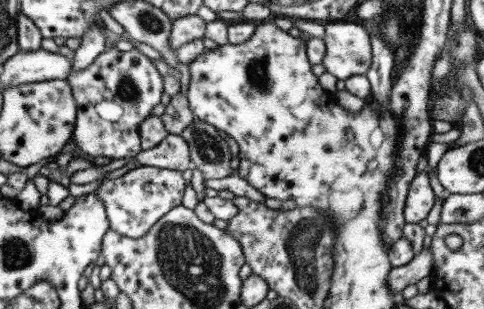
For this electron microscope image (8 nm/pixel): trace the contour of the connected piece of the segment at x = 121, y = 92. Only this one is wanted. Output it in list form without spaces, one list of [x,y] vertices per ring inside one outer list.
[[[109,48],[102,52],[92,64],[84,69],[70,70],[66,76],[66,83],[72,91],[76,104],[76,120],[71,140],[80,154],[86,156],[104,156],[114,160],[116,158],[133,157],[140,148],[138,130],[140,124],[151,115],[150,111],[160,102],[163,93],[162,76],[156,71],[154,62],[146,58],[137,49],[128,52],[118,52]]]

